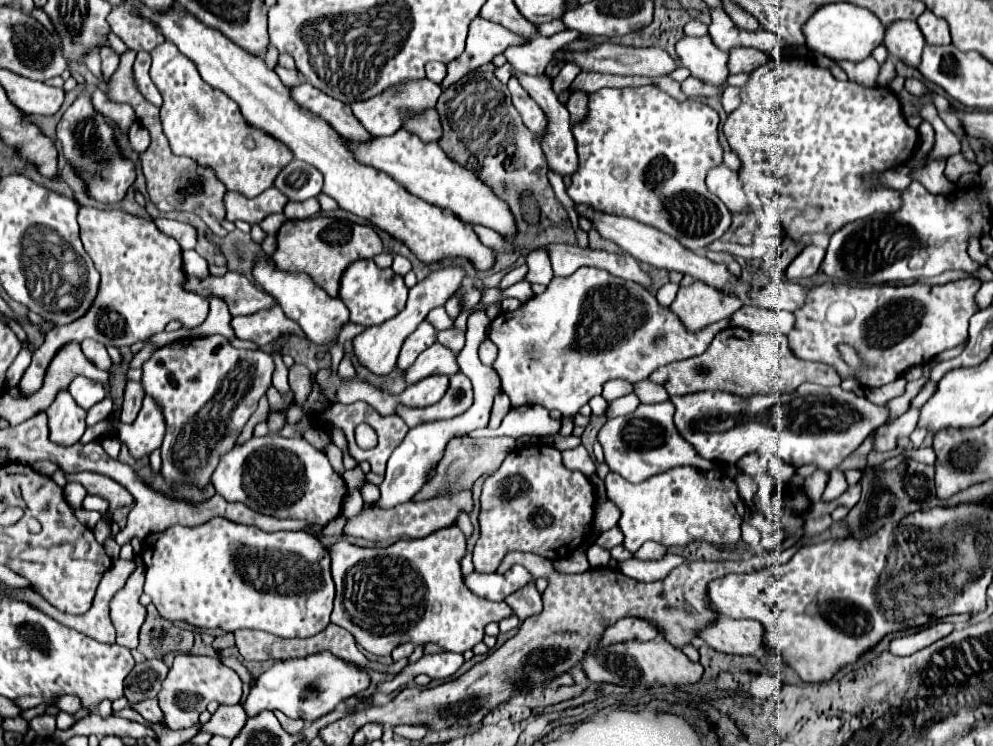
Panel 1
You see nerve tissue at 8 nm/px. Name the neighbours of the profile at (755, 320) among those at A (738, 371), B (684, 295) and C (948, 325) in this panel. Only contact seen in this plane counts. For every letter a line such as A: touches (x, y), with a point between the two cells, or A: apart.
A: touches (756, 332)
B: touches (736, 310)
C: touches (793, 323)

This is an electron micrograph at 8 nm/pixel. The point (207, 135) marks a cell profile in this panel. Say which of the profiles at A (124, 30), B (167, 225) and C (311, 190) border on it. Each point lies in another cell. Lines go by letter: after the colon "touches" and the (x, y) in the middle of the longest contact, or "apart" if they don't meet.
A: touches (157, 44)
B: apart
C: touches (280, 171)

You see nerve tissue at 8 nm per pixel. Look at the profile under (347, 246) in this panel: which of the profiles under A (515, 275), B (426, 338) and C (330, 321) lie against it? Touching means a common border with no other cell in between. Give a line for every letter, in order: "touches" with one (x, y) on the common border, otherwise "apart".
A: apart
B: apart
C: touches (310, 276)

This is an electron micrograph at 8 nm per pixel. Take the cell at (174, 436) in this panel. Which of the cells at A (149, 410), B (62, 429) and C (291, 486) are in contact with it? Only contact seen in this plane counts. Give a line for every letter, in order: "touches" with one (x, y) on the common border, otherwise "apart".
A: touches (162, 415)
B: apart
C: touches (220, 459)

